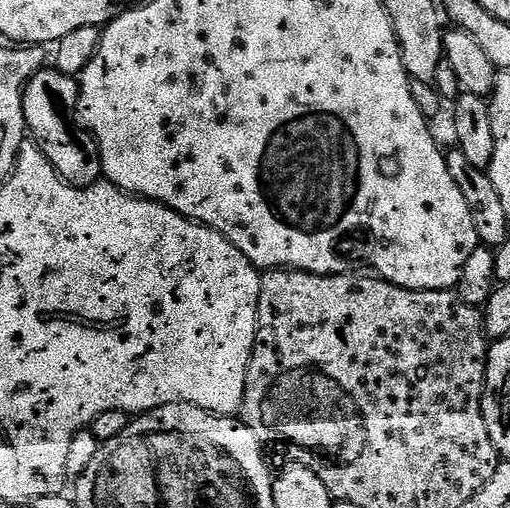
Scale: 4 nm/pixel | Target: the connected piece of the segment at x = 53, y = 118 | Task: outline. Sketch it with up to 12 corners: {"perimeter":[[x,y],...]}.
{"perimeter":[[33,74],[27,131],[73,186],[103,177],[93,133],[78,121],[77,77]]}

